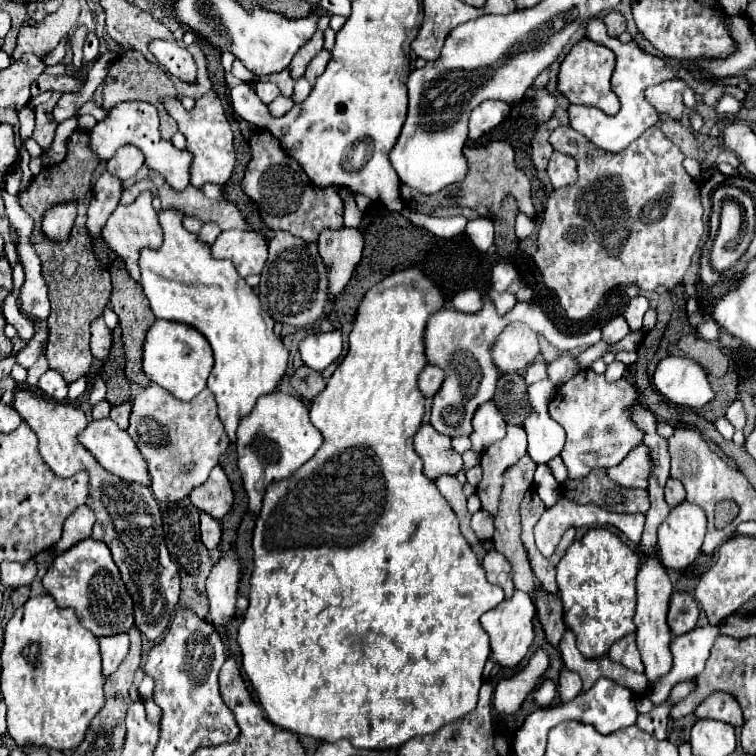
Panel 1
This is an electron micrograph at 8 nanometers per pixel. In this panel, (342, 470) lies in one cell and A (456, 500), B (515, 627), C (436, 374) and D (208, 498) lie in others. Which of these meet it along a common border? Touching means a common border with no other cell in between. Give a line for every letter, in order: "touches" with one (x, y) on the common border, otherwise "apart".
A: touches (452, 512)
B: touches (483, 627)
C: touches (417, 384)
D: apart

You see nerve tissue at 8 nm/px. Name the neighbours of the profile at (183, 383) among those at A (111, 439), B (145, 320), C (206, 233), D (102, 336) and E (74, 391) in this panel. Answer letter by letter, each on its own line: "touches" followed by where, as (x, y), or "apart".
A: apart
B: touches (142, 352)
C: apart
D: apart
E: apart

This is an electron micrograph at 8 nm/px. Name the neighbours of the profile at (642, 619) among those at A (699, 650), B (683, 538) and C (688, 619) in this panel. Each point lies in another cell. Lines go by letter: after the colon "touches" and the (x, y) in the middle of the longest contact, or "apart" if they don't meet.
A: touches (671, 664)
B: touches (661, 561)
C: touches (667, 614)

